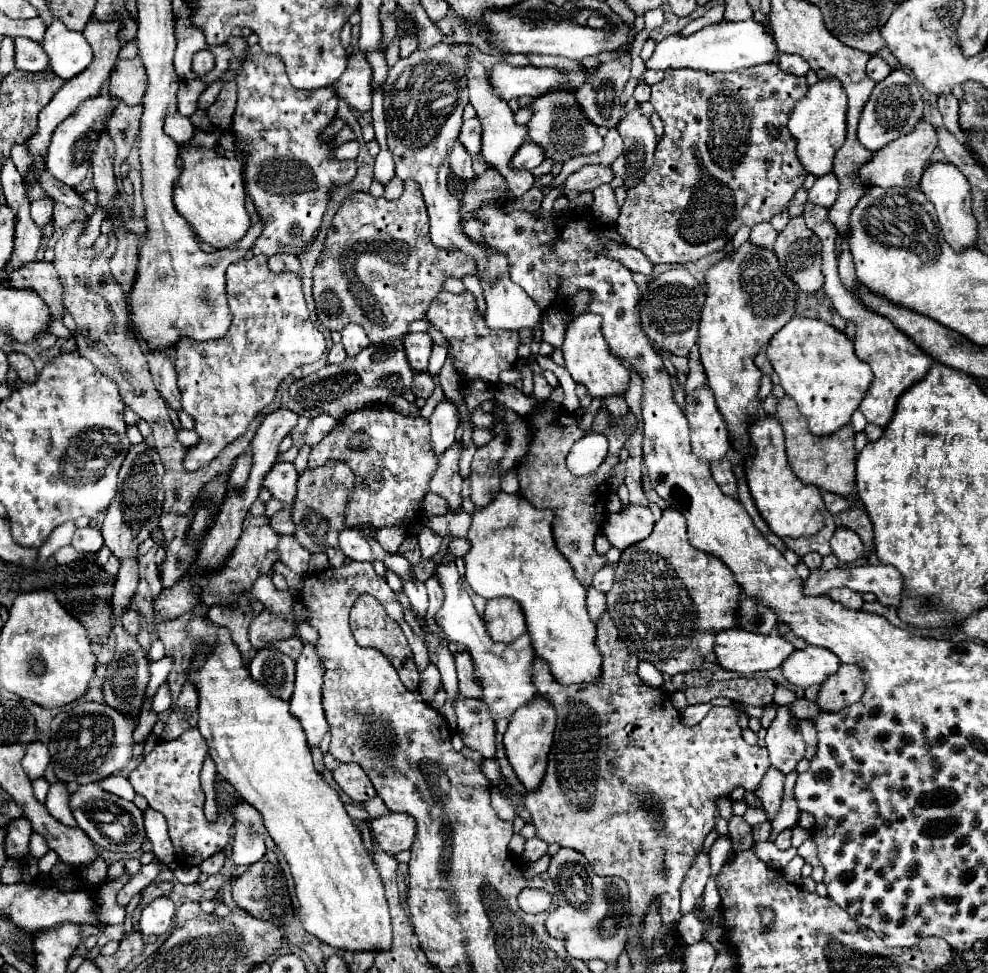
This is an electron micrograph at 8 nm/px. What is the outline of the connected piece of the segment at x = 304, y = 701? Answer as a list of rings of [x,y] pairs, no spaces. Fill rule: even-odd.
[[[304,644],[296,662],[296,684],[290,698],[290,710],[300,718],[310,748],[318,746],[328,732],[328,722],[322,710],[322,674],[324,670],[314,646]]]

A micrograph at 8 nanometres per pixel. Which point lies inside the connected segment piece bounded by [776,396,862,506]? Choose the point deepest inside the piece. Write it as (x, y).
(827, 462)

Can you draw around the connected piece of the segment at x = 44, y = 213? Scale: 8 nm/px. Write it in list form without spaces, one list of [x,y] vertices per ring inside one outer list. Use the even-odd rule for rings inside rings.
[[[46,198],[46,200],[36,200],[36,202],[32,202],[32,218],[34,218],[34,222],[36,222],[36,226],[40,228],[40,230],[44,230],[44,226],[52,220],[52,200],[50,198]]]

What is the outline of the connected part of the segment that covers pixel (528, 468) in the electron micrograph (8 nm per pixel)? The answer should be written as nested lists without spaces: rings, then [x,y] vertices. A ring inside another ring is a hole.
[[[530,394],[532,400],[536,400],[536,408],[524,416],[530,432],[532,432],[532,442],[528,446],[528,452],[516,466],[518,482],[520,482],[520,494],[530,500],[536,508],[550,508],[554,510],[554,540],[560,550],[560,554],[572,564],[576,578],[580,580],[582,586],[590,586],[592,576],[608,566],[606,556],[598,554],[594,550],[594,538],[598,530],[602,528],[602,520],[606,516],[606,498],[610,494],[610,484],[608,484],[608,474],[620,464],[618,452],[622,446],[628,442],[628,438],[636,432],[638,420],[632,410],[628,410],[624,416],[614,416],[608,408],[600,408],[598,414],[592,420],[590,432],[600,432],[608,438],[610,448],[608,456],[602,462],[602,466],[590,474],[588,478],[574,478],[566,470],[566,454],[572,448],[576,440],[580,440],[586,430],[578,426],[578,420],[572,418],[570,412],[564,412],[560,406],[552,406],[552,400],[538,400],[534,394]],[[570,416],[570,418],[568,418]],[[574,540],[576,546],[574,548]]]

